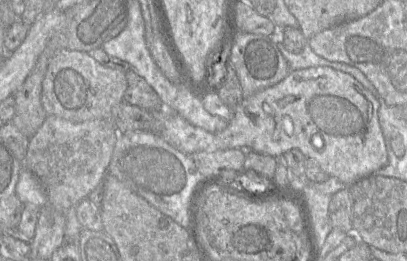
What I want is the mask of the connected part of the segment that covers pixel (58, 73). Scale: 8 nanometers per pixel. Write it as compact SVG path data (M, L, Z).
M64 49L55 53L48 63L42 81L41 103L47 116L56 116L72 122L94 119L112 121L113 109L124 101L126 89L127 79L124 71L100 64L88 52Z

